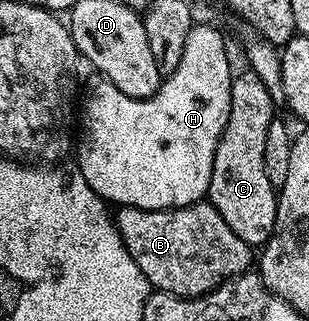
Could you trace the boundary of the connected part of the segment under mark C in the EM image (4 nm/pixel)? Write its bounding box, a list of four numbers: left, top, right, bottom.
[208,71,278,247]

